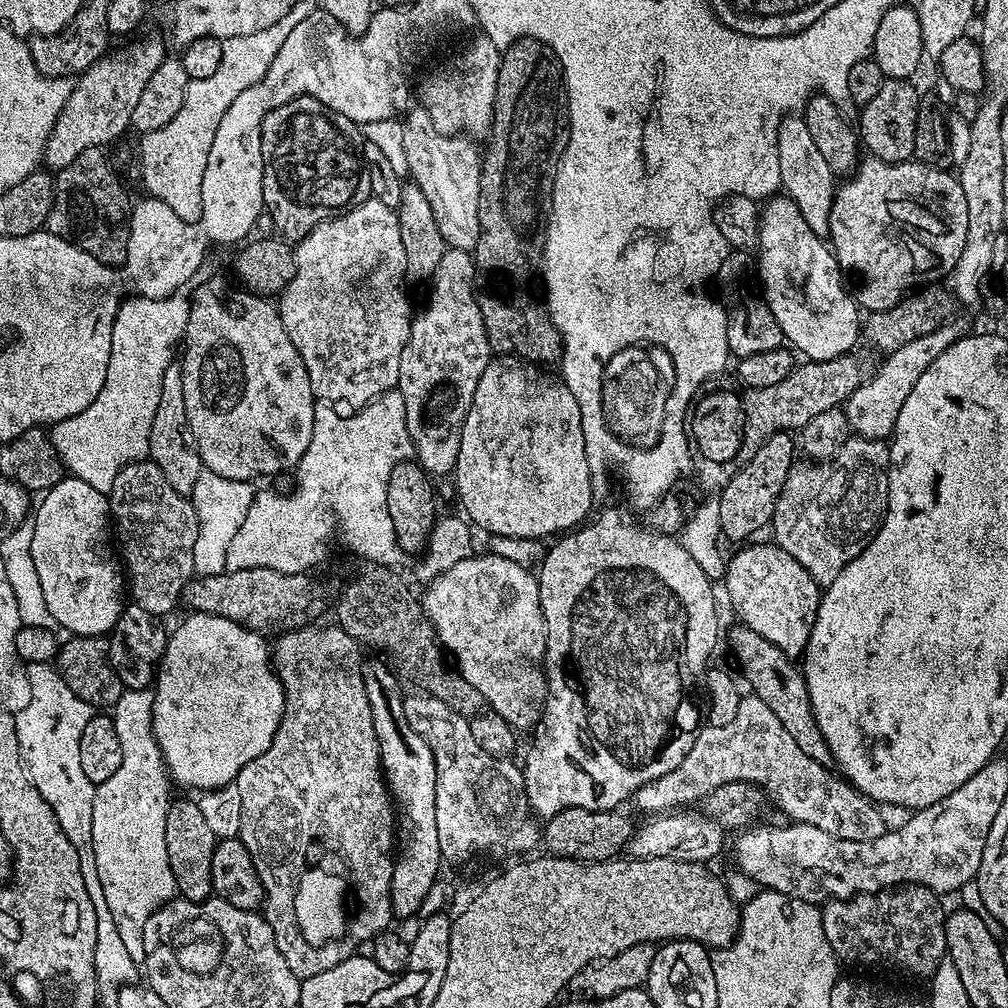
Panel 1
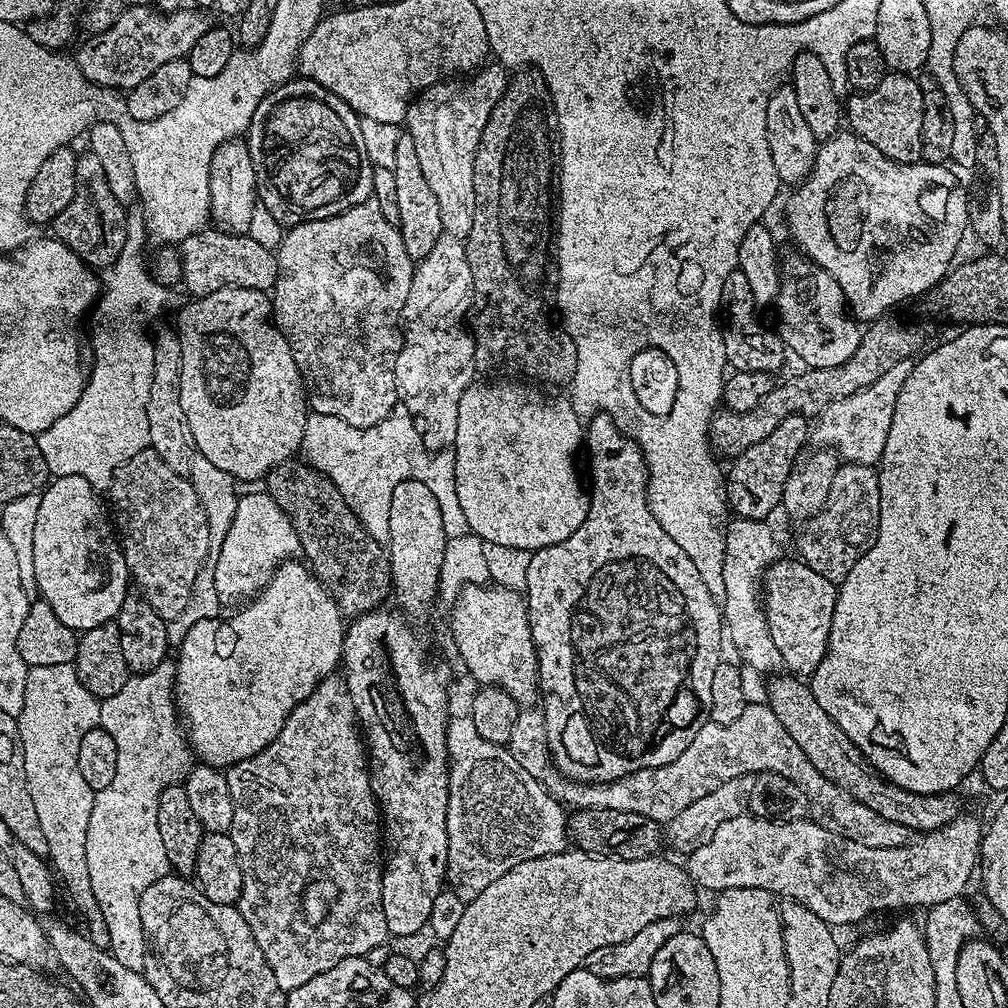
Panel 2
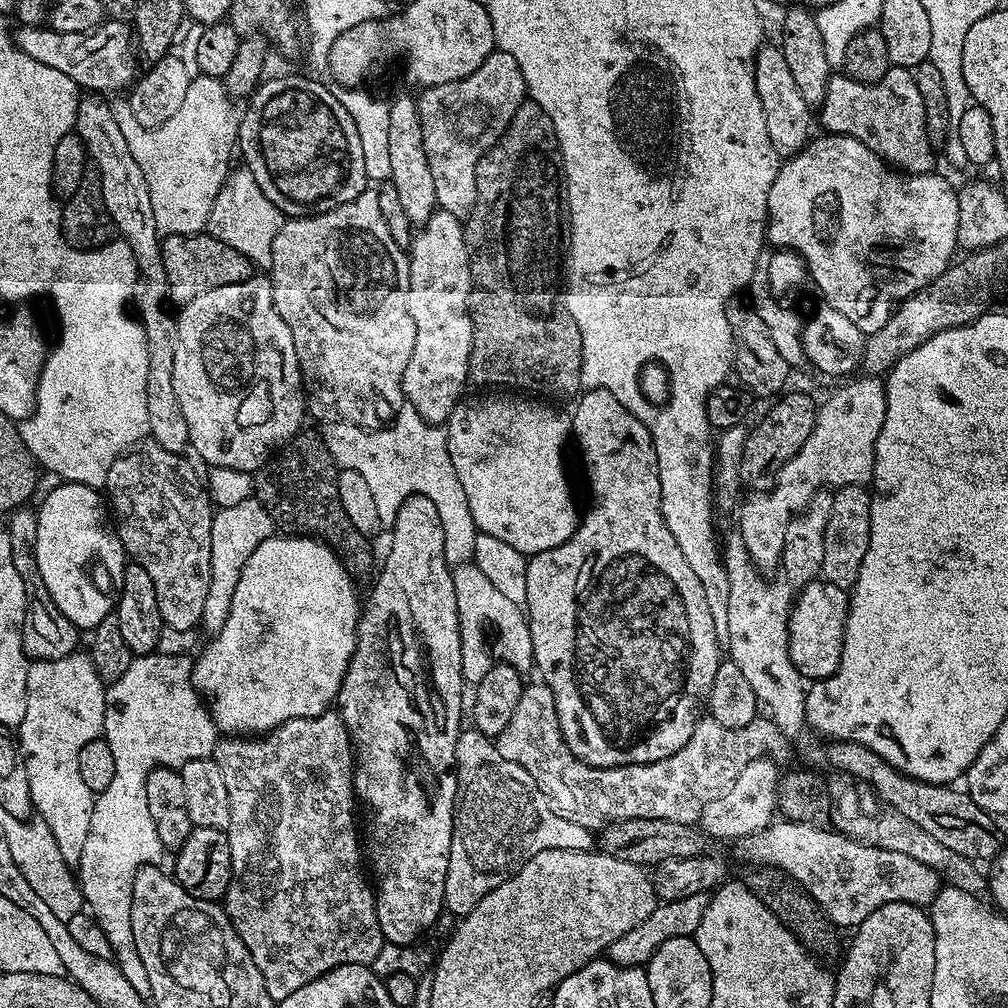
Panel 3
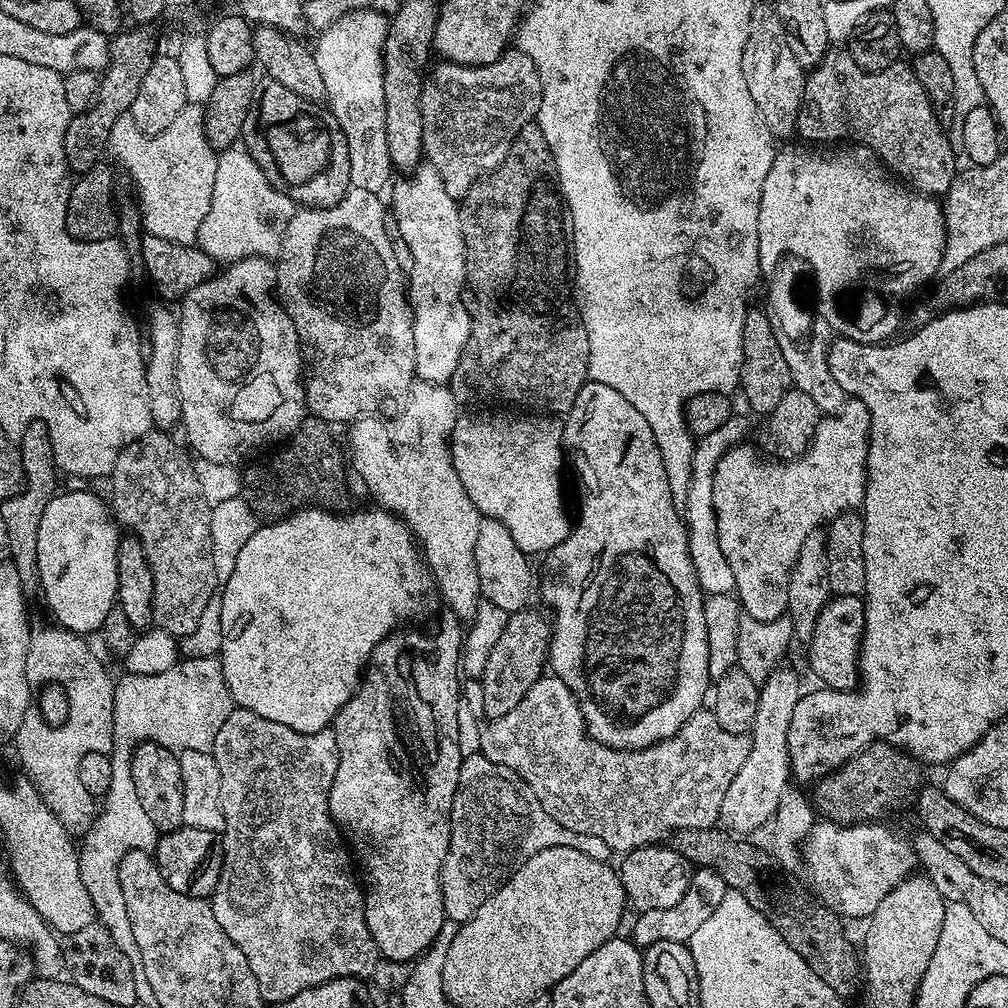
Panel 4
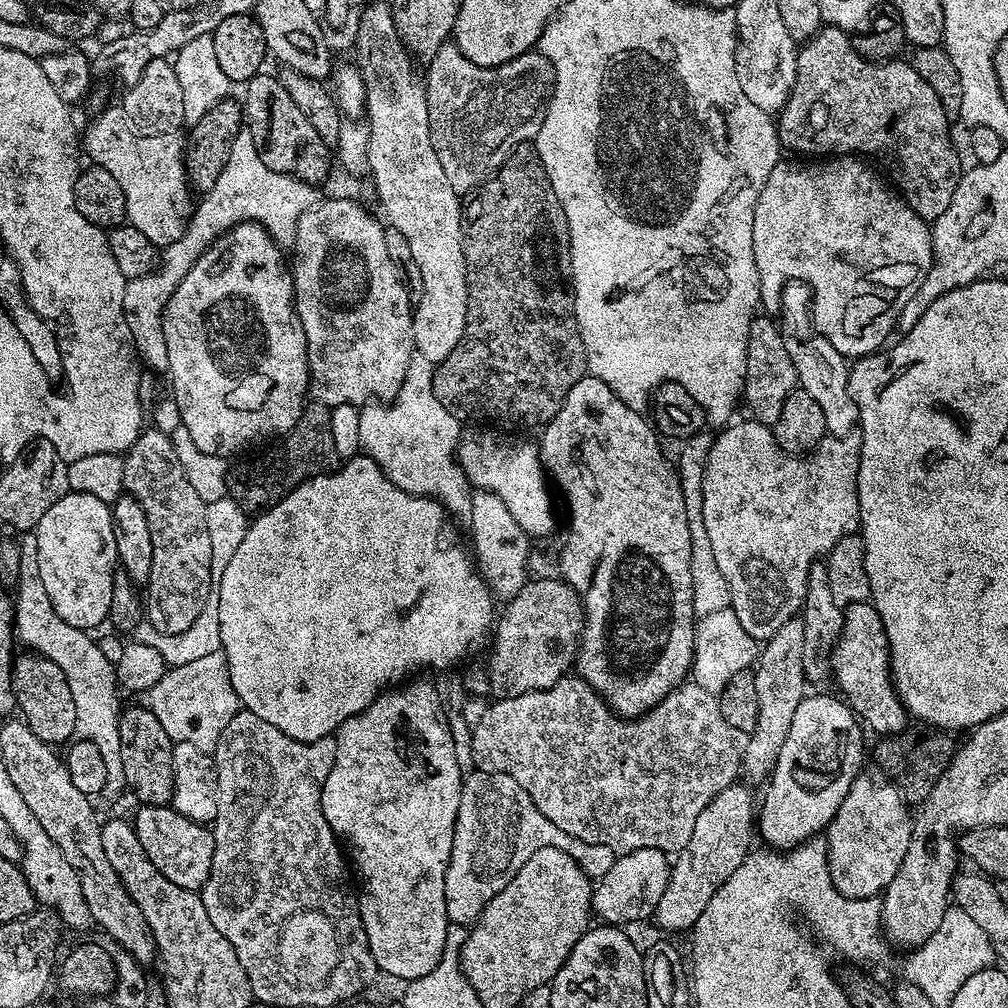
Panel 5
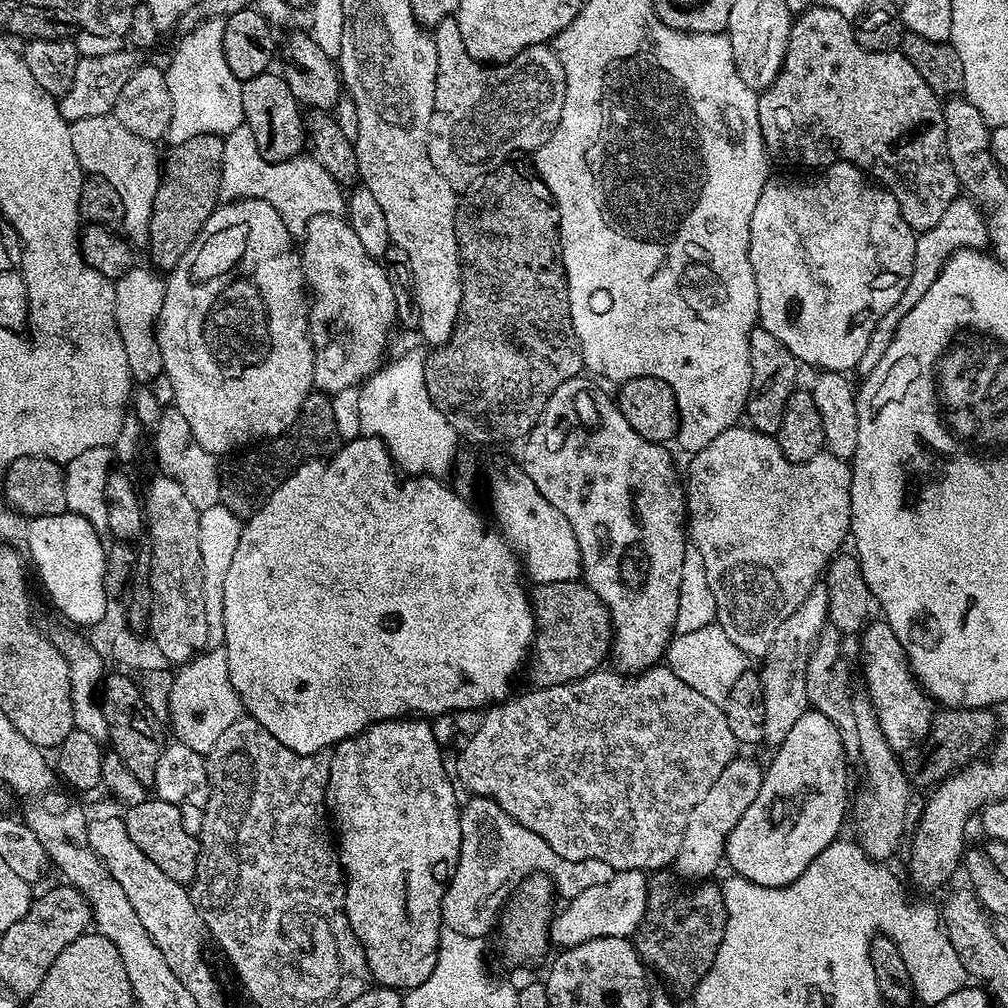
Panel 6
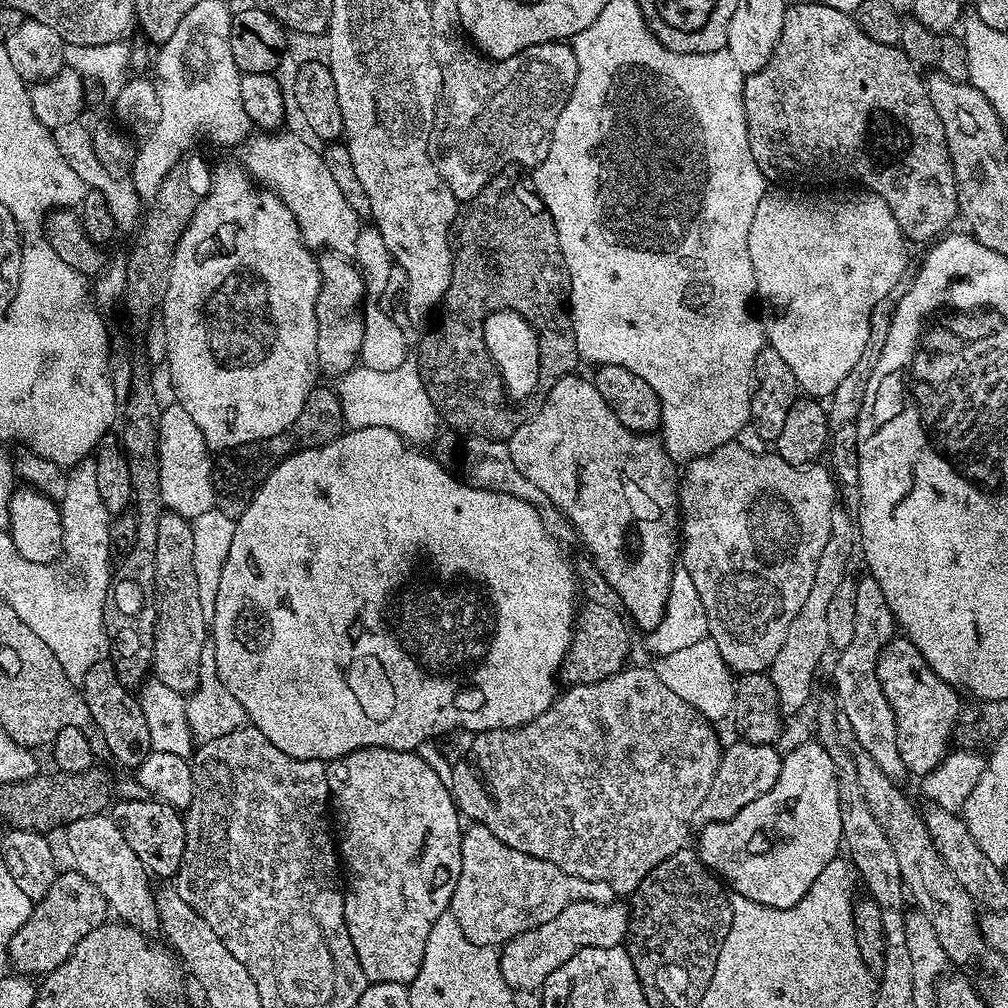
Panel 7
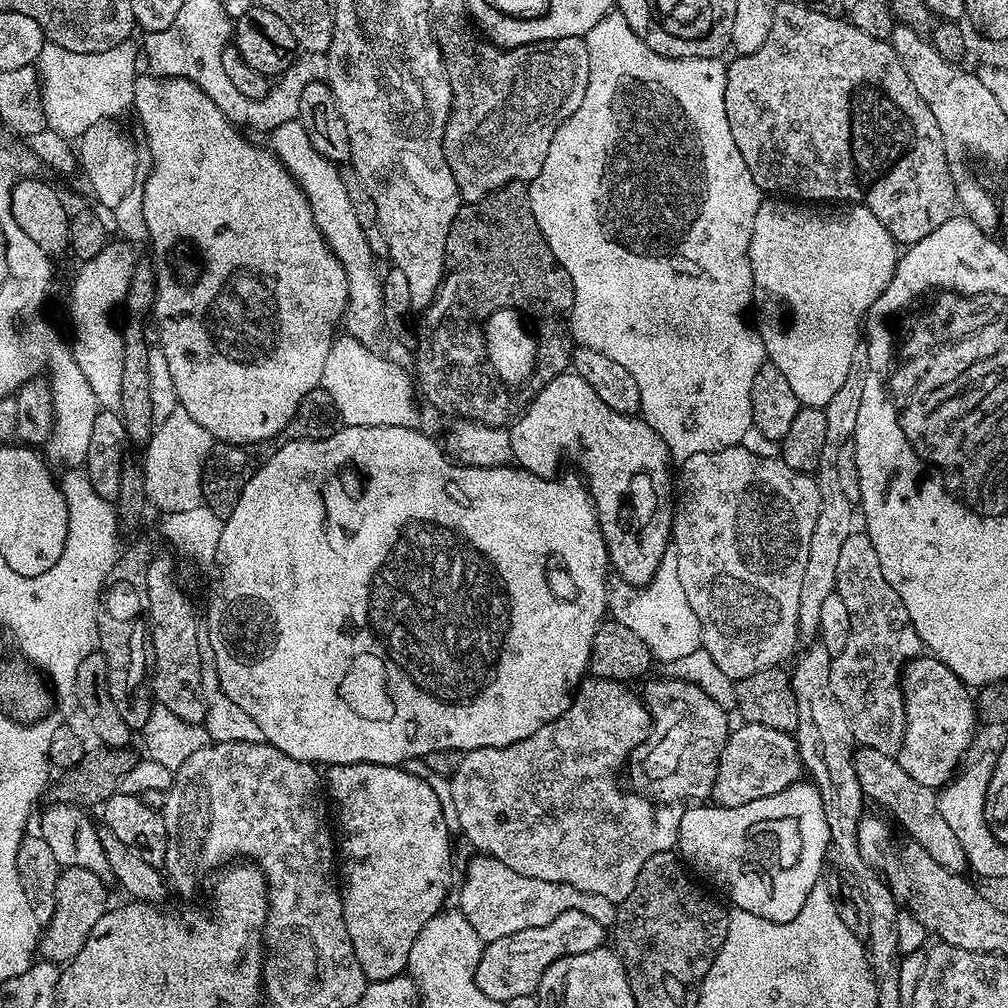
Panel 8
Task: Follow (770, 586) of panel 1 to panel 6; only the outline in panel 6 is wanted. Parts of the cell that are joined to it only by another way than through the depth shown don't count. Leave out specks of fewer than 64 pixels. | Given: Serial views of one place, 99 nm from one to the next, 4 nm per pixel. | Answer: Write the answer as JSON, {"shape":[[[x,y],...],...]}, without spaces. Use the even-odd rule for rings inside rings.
{"shape":[[[883,618],[875,620],[865,627],[859,637],[860,660],[864,663],[863,687],[872,699],[878,726],[882,726],[886,742],[890,742],[890,746],[897,754],[908,754],[923,741],[932,728],[934,701],[912,673],[906,650],[902,642],[898,642],[898,634],[894,634],[887,620]]]}

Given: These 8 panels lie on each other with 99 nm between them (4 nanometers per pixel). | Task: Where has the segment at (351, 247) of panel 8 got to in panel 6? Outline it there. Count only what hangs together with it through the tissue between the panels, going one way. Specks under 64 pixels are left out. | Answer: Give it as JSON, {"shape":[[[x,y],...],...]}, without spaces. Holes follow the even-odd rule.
{"shape":[[[247,123],[224,136],[220,200],[270,202],[270,206],[278,210],[282,222],[286,222],[286,230],[290,230],[293,238],[303,238],[310,218],[318,218],[322,214],[339,216],[346,208],[345,189],[334,178],[330,178],[330,174],[326,174],[326,170],[322,170],[322,166],[318,166],[311,155],[301,154],[288,160],[268,160],[260,154]]]}

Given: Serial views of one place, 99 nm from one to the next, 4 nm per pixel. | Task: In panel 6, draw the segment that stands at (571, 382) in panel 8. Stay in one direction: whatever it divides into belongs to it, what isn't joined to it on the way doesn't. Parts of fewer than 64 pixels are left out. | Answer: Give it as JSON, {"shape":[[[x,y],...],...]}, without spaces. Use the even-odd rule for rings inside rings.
{"shape":[[[584,379],[567,380],[562,382],[562,386],[558,386],[558,390],[554,390],[550,402],[546,402],[546,410],[542,410],[540,420],[529,430],[522,441],[524,449],[520,452],[518,463],[530,478],[530,482],[534,482],[534,486],[538,486],[542,498],[546,498],[546,502],[550,502],[550,506],[558,506],[558,510],[562,510],[562,514],[566,514],[566,518],[574,530],[574,538],[578,538],[583,583],[592,588],[594,594],[598,594],[598,598],[602,598],[612,619],[614,651],[610,656],[611,663],[616,663],[617,665],[613,665],[621,673],[635,674],[657,667],[665,659],[666,642],[672,640],[674,636],[674,625],[678,618],[679,608],[679,584],[682,582],[683,556],[686,545],[686,488],[682,483],[681,473],[680,476],[676,473],[676,464],[672,461],[671,454],[667,452],[667,447],[664,444],[655,444],[642,438],[642,434],[638,434],[638,430],[634,430],[634,426],[630,426],[630,422],[626,422],[615,399],[611,395],[607,396],[602,389],[595,388],[591,384],[591,382],[593,383],[591,379],[588,379],[589,381]]]}

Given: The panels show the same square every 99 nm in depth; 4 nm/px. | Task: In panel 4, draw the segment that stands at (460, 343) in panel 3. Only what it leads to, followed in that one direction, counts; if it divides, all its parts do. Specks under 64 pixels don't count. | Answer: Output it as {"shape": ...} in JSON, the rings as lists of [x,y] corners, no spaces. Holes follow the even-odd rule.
{"shape":[[[427,162],[421,163],[411,175],[404,178],[404,181],[396,189],[394,188],[391,189],[391,192],[393,192],[392,204],[390,200],[390,212],[391,215],[396,216],[398,227],[401,231],[401,238],[406,240],[406,245],[411,251],[411,257],[414,258],[413,270],[410,273],[408,299],[412,306],[412,321],[414,322],[414,366],[416,367],[416,374],[419,379],[431,384],[447,385],[451,381],[454,370],[458,370],[458,362],[462,358],[462,350],[466,346],[466,338],[470,338],[470,334],[472,333],[472,313],[469,305],[466,303],[465,296],[468,275],[466,274],[466,254],[464,253],[462,222],[460,221],[461,205],[458,203],[457,197],[446,194],[446,186],[442,186],[442,178],[438,178],[438,170],[434,170],[434,166]]]}

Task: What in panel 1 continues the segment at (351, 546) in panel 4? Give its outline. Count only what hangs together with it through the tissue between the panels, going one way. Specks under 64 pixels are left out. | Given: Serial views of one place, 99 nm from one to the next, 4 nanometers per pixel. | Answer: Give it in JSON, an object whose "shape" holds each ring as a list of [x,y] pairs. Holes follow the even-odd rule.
{"shape":[[[192,612],[177,626],[171,629],[168,637],[168,645],[160,659],[160,666],[156,669],[156,679],[154,681],[154,706],[152,707],[152,733],[162,750],[164,766],[168,769],[169,777],[176,780],[184,788],[196,788],[195,790],[207,790],[210,788],[221,788],[235,781],[236,775],[258,754],[266,754],[270,750],[270,742],[274,742],[274,734],[280,725],[280,719],[284,713],[284,687],[281,686],[277,678],[270,655],[269,641],[264,641],[259,631],[243,628],[238,622],[230,622],[226,618],[211,616],[205,612]]]}

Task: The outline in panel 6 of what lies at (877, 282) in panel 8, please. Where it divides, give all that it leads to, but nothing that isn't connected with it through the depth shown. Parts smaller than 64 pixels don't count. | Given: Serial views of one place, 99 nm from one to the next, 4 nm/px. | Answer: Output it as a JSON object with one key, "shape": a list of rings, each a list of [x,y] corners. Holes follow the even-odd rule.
{"shape":[[[840,160],[837,164],[830,164],[828,167],[813,171],[811,174],[800,175],[804,176],[773,175],[768,179],[767,182],[763,184],[762,198],[758,198],[758,206],[754,206],[754,218],[750,218],[750,266],[754,266],[754,282],[758,286],[758,314],[760,315],[758,324],[759,327],[770,330],[770,334],[774,334],[774,338],[778,338],[778,342],[782,342],[782,346],[786,346],[786,350],[790,350],[790,354],[801,365],[809,364],[810,367],[816,368],[815,370],[848,374],[857,367],[859,359],[862,358],[862,354],[865,353],[866,346],[870,342],[870,336],[873,334],[874,328],[878,326],[878,320],[898,302],[898,298],[902,298],[902,290],[906,290],[906,282],[910,282],[910,274],[914,270],[914,250],[916,249],[917,233],[913,232],[911,226],[906,222],[906,218],[902,218],[902,210],[898,206],[894,194],[890,194],[886,189],[873,183],[858,166],[847,164]]]}

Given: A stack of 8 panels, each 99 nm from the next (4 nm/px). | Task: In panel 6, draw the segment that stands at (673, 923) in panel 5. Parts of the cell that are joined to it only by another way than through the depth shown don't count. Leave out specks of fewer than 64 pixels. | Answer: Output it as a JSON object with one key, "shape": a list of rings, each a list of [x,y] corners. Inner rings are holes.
{"shape":[[[737,758],[718,774],[718,782],[710,786],[706,798],[690,810],[686,830],[682,834],[682,846],[678,846],[678,854],[674,861],[674,868],[685,881],[704,882],[719,870],[720,864],[725,863],[724,847],[728,841],[728,835],[738,826],[742,814],[750,810],[750,802],[758,798],[758,790],[762,790],[764,781],[764,768],[756,765],[752,760]]]}

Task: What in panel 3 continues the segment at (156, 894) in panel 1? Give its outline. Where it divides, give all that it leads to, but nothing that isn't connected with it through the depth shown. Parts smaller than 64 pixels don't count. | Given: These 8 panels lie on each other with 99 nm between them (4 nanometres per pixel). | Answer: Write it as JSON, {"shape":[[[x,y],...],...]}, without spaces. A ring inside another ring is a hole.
{"shape":[[[157,650],[148,656],[137,656],[122,678],[111,681],[105,687],[103,740],[114,754],[114,779],[110,786],[96,796],[94,814],[90,818],[90,834],[86,834],[86,865],[92,876],[108,876],[108,900],[116,907],[116,934],[114,932],[114,961],[126,976],[130,986],[141,996],[151,997],[150,978],[146,978],[146,966],[138,958],[134,946],[134,934],[130,930],[130,902],[132,879],[138,869],[146,864],[156,864],[162,855],[158,830],[154,830],[154,818],[150,818],[150,806],[146,798],[146,778],[156,768],[180,769],[194,758],[209,758],[216,748],[218,729],[196,687],[192,685],[193,657],[175,656],[172,652]]]}

